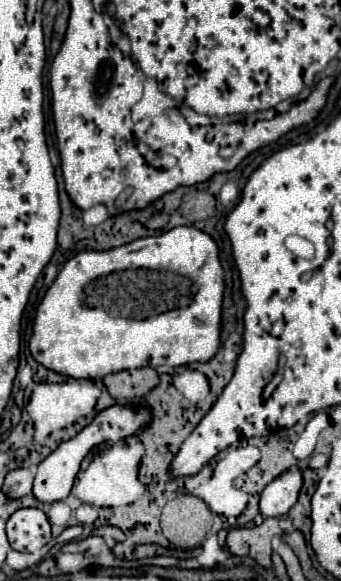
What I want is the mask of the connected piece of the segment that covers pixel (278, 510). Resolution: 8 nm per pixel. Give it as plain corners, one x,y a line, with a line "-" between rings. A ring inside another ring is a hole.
286,472
286,474
278,476
260,494
260,514
264,518
284,516
296,504
300,488
302,488
300,472

